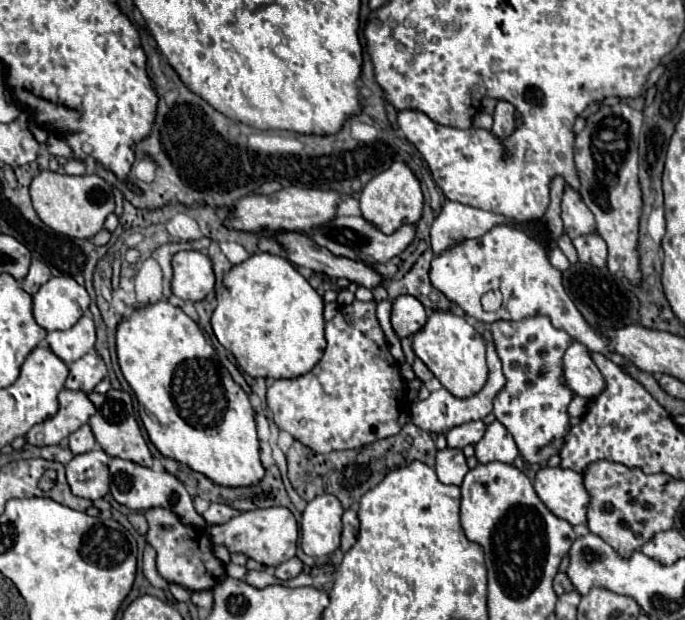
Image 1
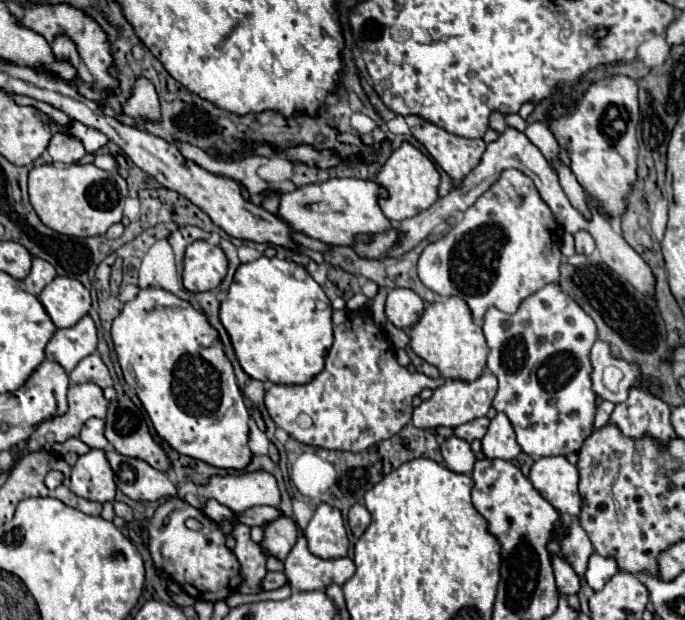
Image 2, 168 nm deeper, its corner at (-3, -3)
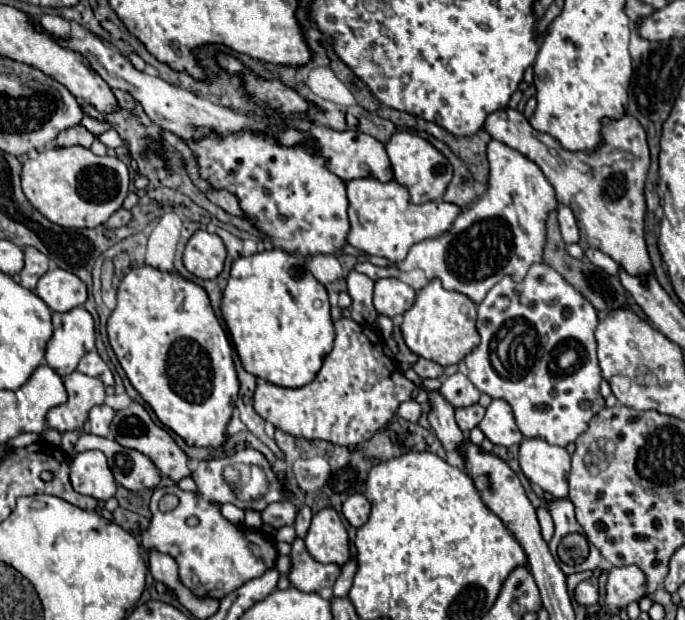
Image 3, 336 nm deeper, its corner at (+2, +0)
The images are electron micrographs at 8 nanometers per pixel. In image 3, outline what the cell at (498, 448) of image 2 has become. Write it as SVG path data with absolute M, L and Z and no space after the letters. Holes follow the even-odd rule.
M492 399L492 403L486 407L486 415L478 427L496 445L510 447L524 439L524 435L520 433L520 429L514 423L512 407L504 399Z

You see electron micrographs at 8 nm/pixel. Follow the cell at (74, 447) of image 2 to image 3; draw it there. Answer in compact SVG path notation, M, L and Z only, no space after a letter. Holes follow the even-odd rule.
M82 433L78 443L74 445L74 451L88 451L98 449L106 455L108 465L112 469L112 475L116 483L124 485L130 491L140 489L154 489L160 483L160 473L156 465L140 451L122 447L118 441L108 437L96 437L90 433Z

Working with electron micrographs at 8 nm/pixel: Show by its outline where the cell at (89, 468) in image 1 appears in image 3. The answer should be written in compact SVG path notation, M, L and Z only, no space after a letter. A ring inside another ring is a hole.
M102 451L76 453L74 459L70 461L70 481L72 481L74 491L78 491L82 495L96 497L98 501L106 501L106 499L114 497L114 493L116 493L116 481L114 481L114 475L112 475Z

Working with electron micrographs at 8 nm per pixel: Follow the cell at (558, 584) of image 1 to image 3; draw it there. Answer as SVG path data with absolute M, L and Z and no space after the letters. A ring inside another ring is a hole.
M542 505L542 507L538 507L538 521L540 521L540 527L542 527L542 537L546 539L546 541L550 541L552 539L552 533L554 533L554 525L552 525L552 517L550 517L550 513L548 513L548 509Z

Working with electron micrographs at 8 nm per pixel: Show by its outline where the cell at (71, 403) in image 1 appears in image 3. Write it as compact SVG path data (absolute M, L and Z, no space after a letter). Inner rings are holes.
M78 371L64 377L64 387L68 393L68 401L64 405L52 407L46 415L48 427L58 429L60 433L82 429L90 409L94 405L102 405L106 397L104 383L100 379L88 377Z

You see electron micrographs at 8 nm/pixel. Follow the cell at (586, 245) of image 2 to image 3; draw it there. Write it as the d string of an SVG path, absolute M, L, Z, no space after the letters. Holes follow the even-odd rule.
M558 205L558 223L560 223L560 231L566 243L578 243L578 227L576 227L576 219L572 215L572 211L566 205Z

